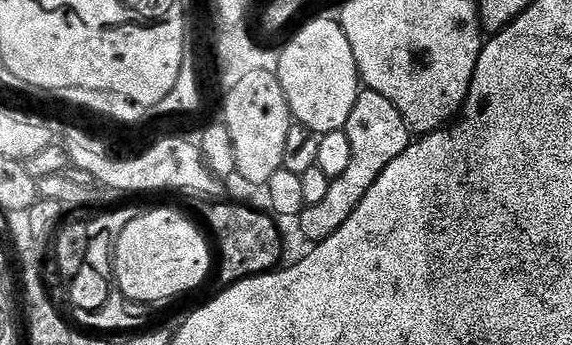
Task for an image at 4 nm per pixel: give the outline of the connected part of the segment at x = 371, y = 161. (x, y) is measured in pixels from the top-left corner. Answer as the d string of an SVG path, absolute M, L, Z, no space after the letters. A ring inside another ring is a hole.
M369 89L359 90L358 100L344 130L352 141L352 165L348 165L348 169L344 169L340 177L330 181L328 197L324 197L320 205L306 206L296 220L296 226L302 230L303 237L310 245L323 243L328 237L332 237L332 233L336 233L336 229L340 229L340 225L344 225L344 221L352 217L360 201L364 201L368 189L376 185L380 173L384 173L384 169L388 169L388 165L392 165L392 161L396 161L396 157L400 157L400 153L404 153L404 149L408 149L412 142L412 129L406 124L396 105L392 105L388 97Z

